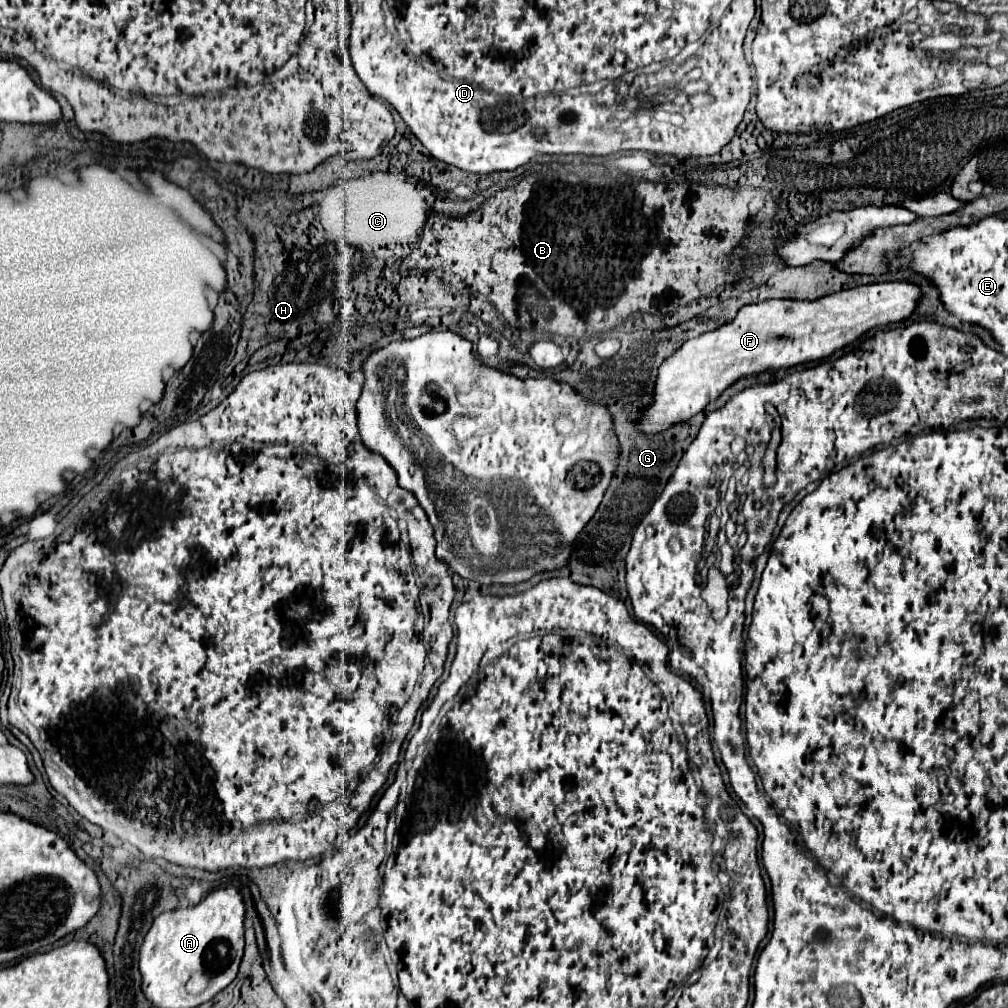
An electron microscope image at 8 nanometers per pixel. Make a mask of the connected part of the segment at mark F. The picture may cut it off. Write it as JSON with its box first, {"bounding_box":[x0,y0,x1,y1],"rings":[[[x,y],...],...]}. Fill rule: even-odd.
{"bounding_box":[638,281,920,435],"rings":[[[888,281],[860,285],[816,301],[766,299],[762,303],[746,305],[738,311],[738,317],[732,323],[690,339],[662,363],[654,403],[644,411],[638,429],[654,435],[670,429],[678,421],[688,421],[700,413],[708,401],[714,401],[726,387],[744,375],[758,375],[766,369],[788,369],[798,363],[824,359],[878,325],[908,319],[918,297],[920,289],[916,285]]]}

